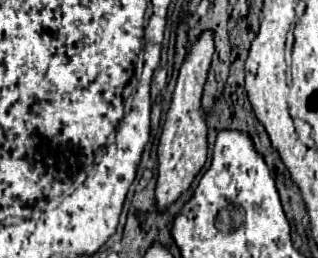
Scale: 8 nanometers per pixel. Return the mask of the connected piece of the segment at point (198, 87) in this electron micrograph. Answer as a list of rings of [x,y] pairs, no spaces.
[[[202,32],[198,42],[190,48],[178,76],[178,84],[172,96],[170,110],[166,114],[164,130],[158,144],[158,184],[156,184],[156,202],[158,208],[170,206],[182,192],[188,190],[196,174],[206,164],[208,156],[208,138],[206,138],[206,122],[202,116],[202,88],[206,82],[206,74],[210,68],[210,60],[214,54],[212,32]]]

